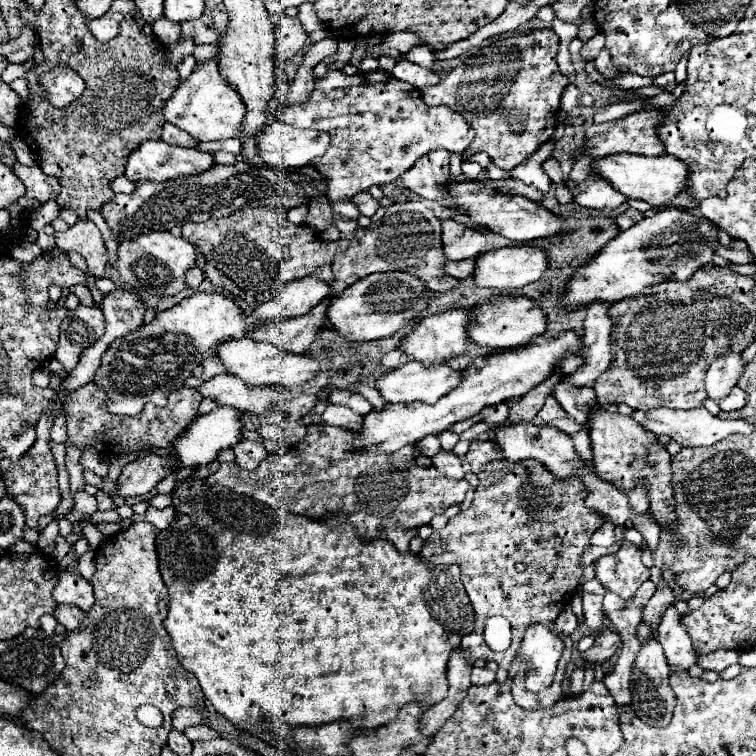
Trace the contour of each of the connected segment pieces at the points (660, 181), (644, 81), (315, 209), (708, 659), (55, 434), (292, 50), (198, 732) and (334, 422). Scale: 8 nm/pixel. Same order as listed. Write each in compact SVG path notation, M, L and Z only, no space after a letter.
M610 154L594 160L592 170L600 174L604 180L608 180L610 186L620 194L624 194L626 198L644 200L652 206L666 206L688 184L686 166L678 158L668 154L656 158L646 158L640 154Z
M622 73L620 78L614 78L610 82L618 84L620 88L642 88L642 86L650 86L652 78L642 78L642 76L634 73Z
M326 198L318 200L318 202L312 202L310 204L310 212L308 212L308 218L306 222L310 228L316 228L318 232L322 232L326 226L332 224L332 208L330 208L330 202Z
M714 650L708 654L701 654L698 657L697 664L705 671L722 672L730 664L738 662L740 652L738 650Z
M56 418L54 426L50 430L50 440L54 442L68 442L68 434L66 434L66 420L64 418Z
M284 18L274 24L274 36L276 36L276 60L286 62L290 60L308 40L308 34L298 18Z
M202 724L202 726L190 726L190 728L184 730L184 734L192 742L196 742L196 740L212 740L212 738L218 736L218 732L212 726L206 726L206 724Z
M328 404L324 414L322 414L322 422L324 424L346 428L346 430L354 430L354 432L356 432L356 428L360 428L360 420L362 420L362 416L356 416L350 408L334 406L334 404Z

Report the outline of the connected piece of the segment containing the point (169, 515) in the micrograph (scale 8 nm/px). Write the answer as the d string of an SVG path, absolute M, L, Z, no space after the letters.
M150 506L144 514L134 514L130 520L132 520L132 522L136 522L136 520L146 520L146 522L154 524L158 530L164 530L164 528L168 528L168 526L170 526L172 518L174 518L174 510L172 510L172 508L156 510L156 508L152 508L152 506Z

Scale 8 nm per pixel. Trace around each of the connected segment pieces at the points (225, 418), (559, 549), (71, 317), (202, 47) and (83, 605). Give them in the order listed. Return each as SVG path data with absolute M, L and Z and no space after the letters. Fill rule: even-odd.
M218 406L212 410L212 414L206 416L196 416L196 420L186 428L182 436L174 440L174 458L180 460L180 466L190 466L198 468L204 466L212 460L216 460L218 452L224 448L234 448L240 442L242 434L242 424L240 424L240 412L228 406Z
M474 440L464 458L470 462L472 472L480 478L480 484L474 492L472 506L452 516L448 524L438 532L438 536L430 536L424 542L422 556L428 556L428 560L434 562L434 554L438 554L440 560L436 560L436 564L448 562L460 566L462 584L476 612L474 632L462 638L464 658L472 664L476 662L476 658L494 660L500 668L510 670L514 654L530 624L540 622L550 630L556 630L554 624L556 618L568 606L566 602L578 590L578 580L582 576L580 556L590 546L592 532L602 525L602 518L594 510L584 506L586 488L576 476L570 476L564 482L558 480L552 472L548 472L548 468L544 468L544 464L540 464L538 460L508 462L502 458L502 452L500 448L496 448L494 442L484 442L484 440ZM518 562L526 566L524 572L516 570L515 566ZM490 616L504 616L512 622L512 646L506 652L492 652L490 648L484 648L482 624Z
M80 304L64 316L54 358L64 364L66 372L72 372L78 364L78 354L90 348L104 334L104 326L106 322L100 308L86 308Z
M196 44L194 48L194 58L198 62L204 62L204 60L212 60L218 56L218 50L214 44Z
M68 570L58 572L58 582L52 590L52 596L56 602L60 604L74 604L80 610L88 610L94 604L94 592L92 592L92 584Z

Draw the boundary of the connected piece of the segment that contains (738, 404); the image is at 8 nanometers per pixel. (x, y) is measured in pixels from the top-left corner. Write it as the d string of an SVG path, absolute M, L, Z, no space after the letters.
M732 388L732 392L718 402L718 406L722 410L740 410L746 404L748 404L748 394L744 390L740 390L740 388Z

